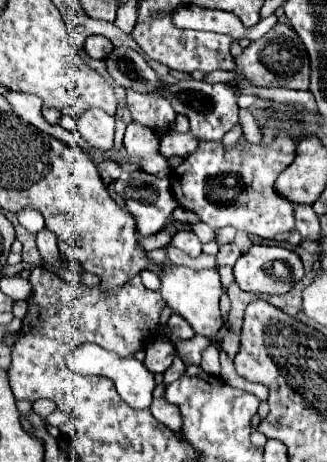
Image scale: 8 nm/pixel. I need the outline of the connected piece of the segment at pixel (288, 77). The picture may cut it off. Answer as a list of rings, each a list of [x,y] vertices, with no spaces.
[[[277,23],[261,39],[253,41],[247,49],[243,49],[243,53],[239,57],[233,57],[233,59],[235,59],[235,73],[239,75],[231,83],[233,87],[239,83],[239,79],[247,79],[255,87],[287,87],[287,89],[307,89],[309,87],[309,59],[305,57],[305,49],[303,49],[301,41],[297,39],[297,35],[293,33],[293,29],[283,23]]]

